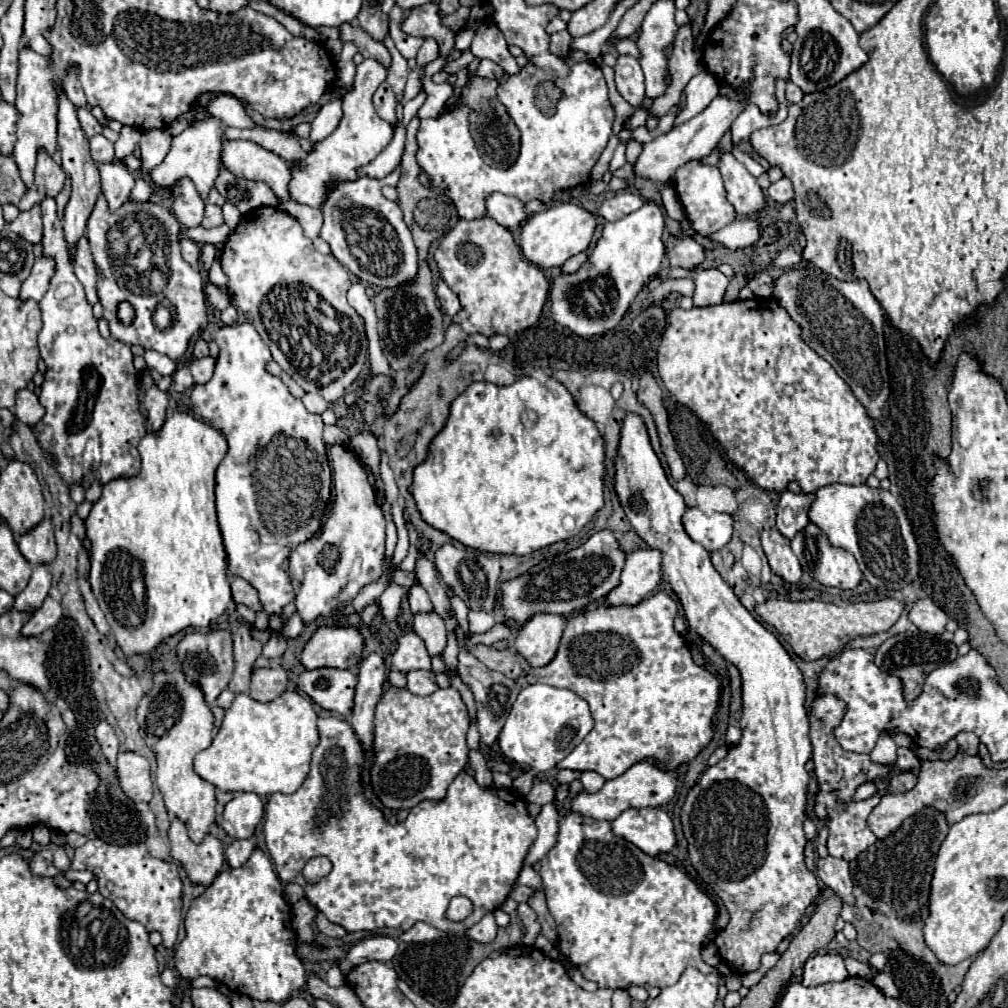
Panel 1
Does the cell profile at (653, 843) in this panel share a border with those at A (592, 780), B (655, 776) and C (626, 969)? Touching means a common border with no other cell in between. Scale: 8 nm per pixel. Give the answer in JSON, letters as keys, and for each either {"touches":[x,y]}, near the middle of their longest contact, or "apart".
{"A":"apart","B":{"touches":[637,808]},"C":{"touches":[629,841]}}

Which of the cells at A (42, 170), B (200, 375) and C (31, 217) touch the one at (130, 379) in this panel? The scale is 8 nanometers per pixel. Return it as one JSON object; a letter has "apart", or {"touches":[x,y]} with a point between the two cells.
{"A":{"touches":[47,197]},"B":"apart","C":{"touches":[42,222]}}

